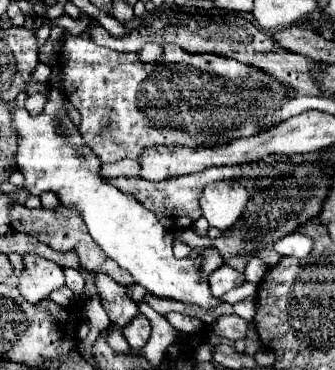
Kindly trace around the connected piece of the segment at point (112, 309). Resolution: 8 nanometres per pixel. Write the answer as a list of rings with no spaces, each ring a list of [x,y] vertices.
[[[91,272],[91,276],[93,276],[93,282],[99,290],[101,304],[113,324],[125,326],[127,322],[133,320],[133,316],[139,314],[137,304],[127,296],[127,292],[121,284],[113,282],[113,278],[109,278],[103,272]]]

